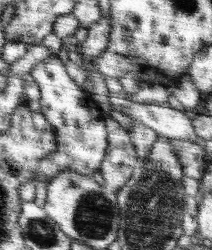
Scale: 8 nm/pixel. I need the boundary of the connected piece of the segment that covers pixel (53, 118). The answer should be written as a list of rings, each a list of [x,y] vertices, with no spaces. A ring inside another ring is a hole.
[[[57,55],[37,63],[30,74],[40,89],[40,112],[54,128],[58,141],[58,149],[42,159],[41,178],[50,180],[58,174],[63,174],[63,171],[73,171],[86,177],[100,172],[109,146],[108,132],[103,121],[104,115],[92,99],[92,95],[69,77],[66,64],[63,64]]]

